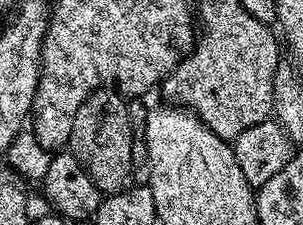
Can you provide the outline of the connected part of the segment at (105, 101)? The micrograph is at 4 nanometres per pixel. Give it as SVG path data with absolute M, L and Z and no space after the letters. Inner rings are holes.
M114 87L94 89L77 107L69 151L85 167L100 194L120 193L133 185L133 131L127 114L128 98Z

